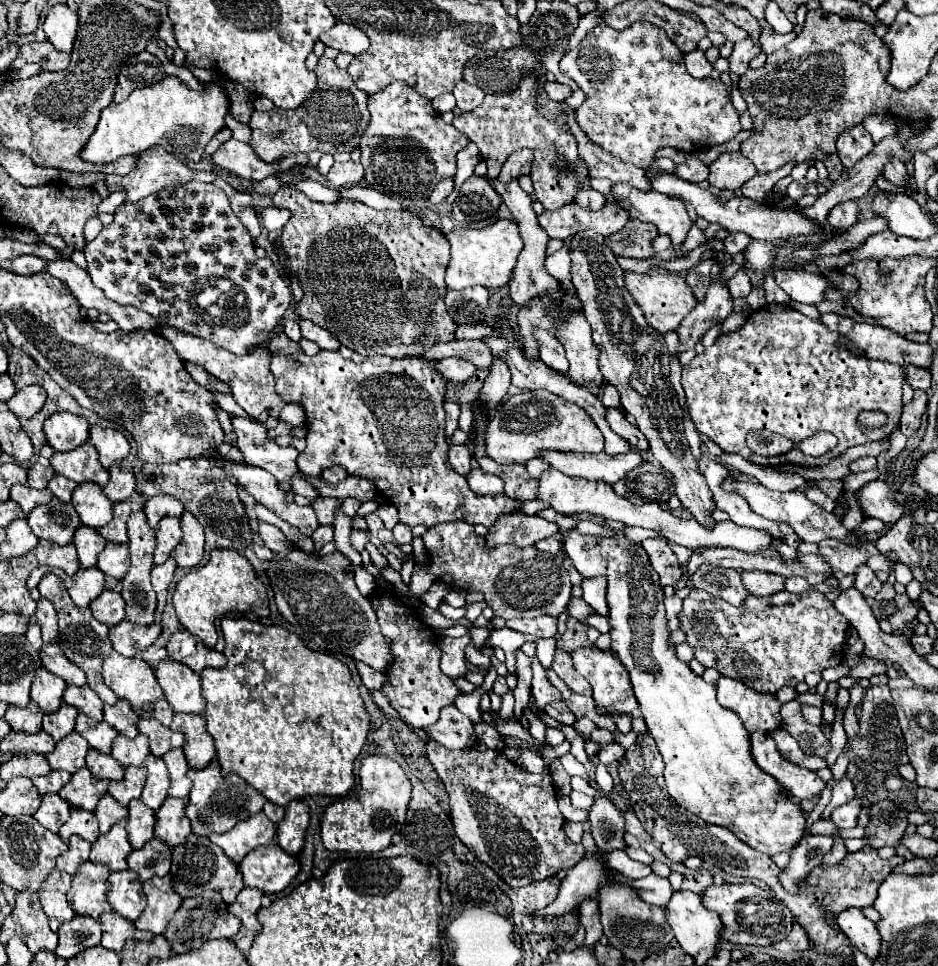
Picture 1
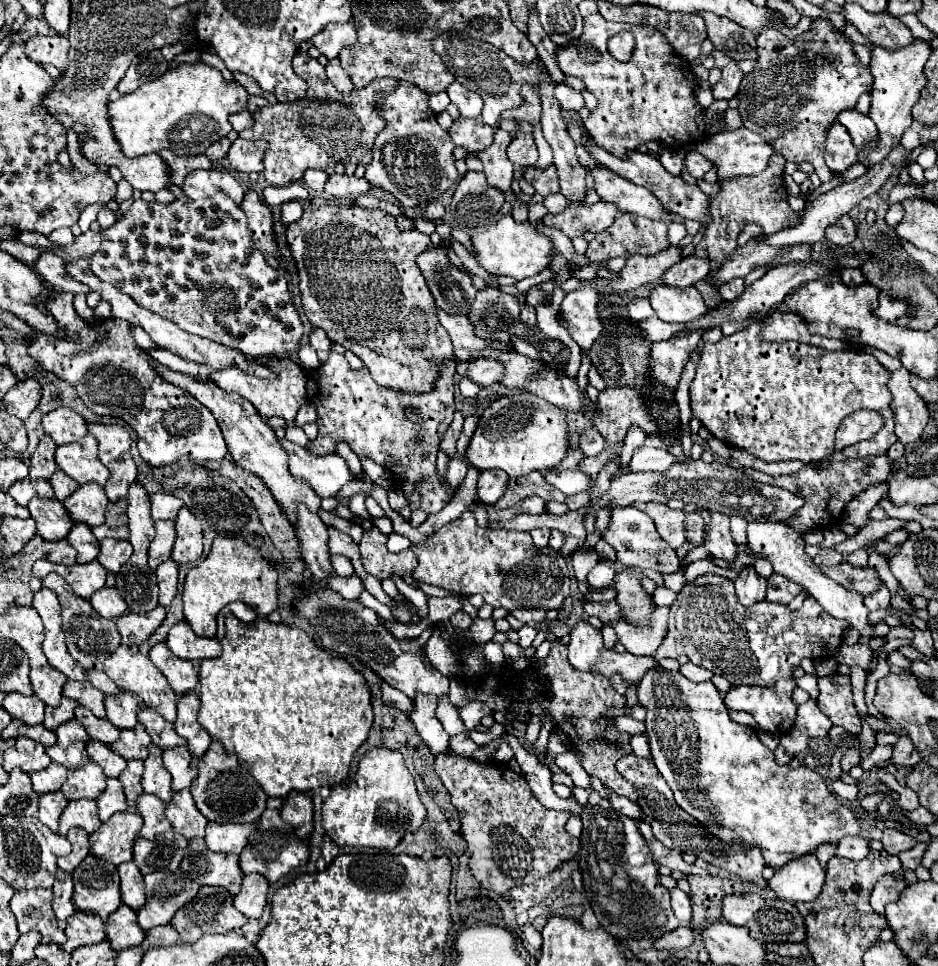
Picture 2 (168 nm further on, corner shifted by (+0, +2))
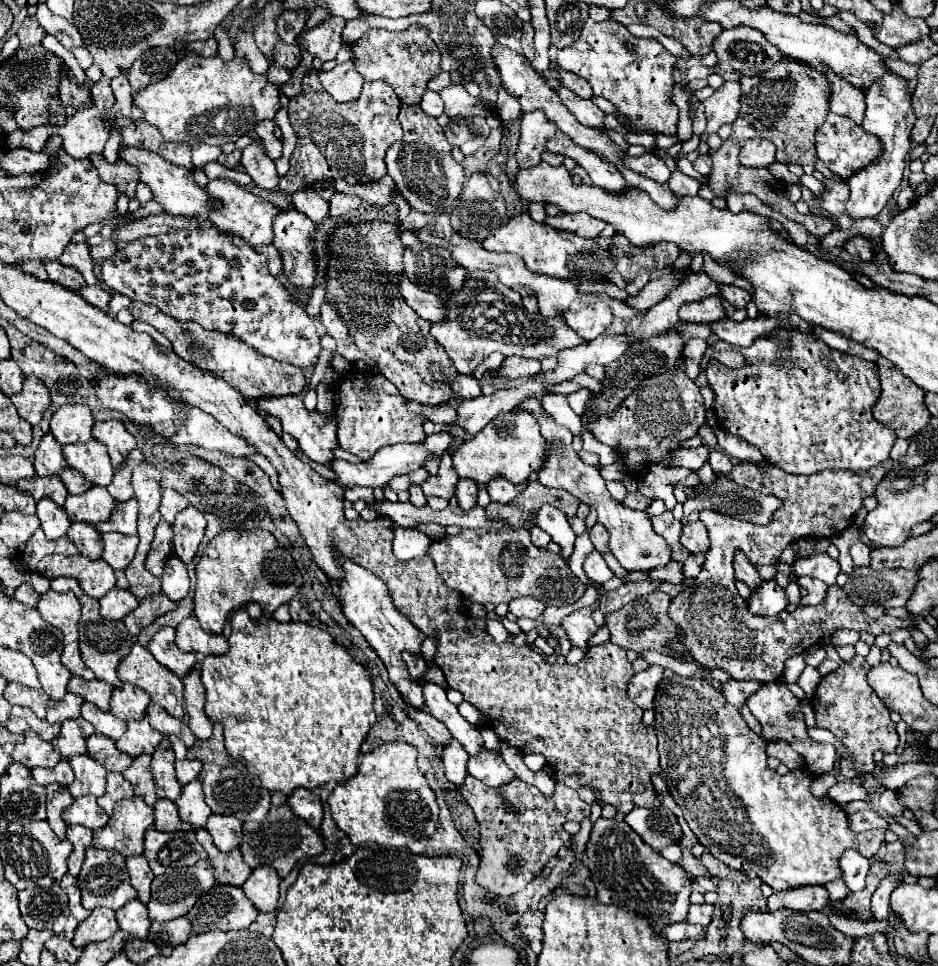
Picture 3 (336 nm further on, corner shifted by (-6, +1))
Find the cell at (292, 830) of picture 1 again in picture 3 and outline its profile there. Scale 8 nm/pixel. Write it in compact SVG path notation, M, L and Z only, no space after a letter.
M296 789L290 797L288 797L288 805L294 811L294 815L302 817L310 827L320 829L322 823L322 805L316 793L308 791L308 789Z

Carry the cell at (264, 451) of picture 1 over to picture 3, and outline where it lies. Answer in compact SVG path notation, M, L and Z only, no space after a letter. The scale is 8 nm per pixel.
M436 433L436 435L428 435L428 439L424 443L398 443L398 445L388 445L388 447L382 447L380 451L376 451L376 455L364 463L348 463L348 461L342 461L342 459L334 459L334 461L328 461L326 465L334 471L336 475L336 485L342 485L342 489L354 489L354 487L370 487L370 489L376 489L376 487L384 487L394 475L404 475L404 473L410 473L418 467L424 465L424 461L430 457L430 455L442 455L448 445L450 445L452 437L448 433Z

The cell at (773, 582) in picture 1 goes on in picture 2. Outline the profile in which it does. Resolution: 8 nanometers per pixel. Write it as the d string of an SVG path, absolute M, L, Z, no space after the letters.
M772 574L768 578L768 594L766 600L770 602L780 602L780 604L788 604L790 600L794 600L800 592L804 592L804 588L780 574Z

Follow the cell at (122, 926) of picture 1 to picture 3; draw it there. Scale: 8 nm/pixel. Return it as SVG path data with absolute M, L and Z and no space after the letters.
M134 899L128 905L124 905L122 909L118 909L116 911L116 921L118 921L122 931L134 935L136 939L146 939L148 937L148 927L150 927L148 909L138 899Z

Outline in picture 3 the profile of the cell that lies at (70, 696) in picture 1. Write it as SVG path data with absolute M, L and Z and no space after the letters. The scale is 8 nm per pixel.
M72 677L70 683L68 683L68 691L82 695L86 701L94 703L98 709L108 711L112 685L108 685L108 683L104 683L104 681L98 681L98 679L86 681L86 679L82 679L82 677Z

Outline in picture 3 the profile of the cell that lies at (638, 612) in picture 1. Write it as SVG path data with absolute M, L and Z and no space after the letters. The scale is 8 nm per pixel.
M660 681L654 697L654 711L660 765L668 791L700 843L722 863L756 875L774 891L782 891L798 885L824 885L840 877L838 859L846 849L858 849L864 857L872 859L882 847L884 829L854 833L848 825L848 815L838 803L828 797L818 799L812 795L810 787L814 775L808 769L791 770L783 776L768 769L768 743L748 727L740 711L708 681Z

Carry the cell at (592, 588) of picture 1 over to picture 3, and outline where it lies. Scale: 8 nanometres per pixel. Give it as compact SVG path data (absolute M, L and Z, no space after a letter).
M592 551L586 561L584 561L584 571L588 575L590 581L596 581L596 583L606 583L614 577L614 573L610 571L610 567L604 563L602 555L598 551Z

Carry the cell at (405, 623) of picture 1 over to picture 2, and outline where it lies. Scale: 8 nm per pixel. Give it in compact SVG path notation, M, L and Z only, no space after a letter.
M420 696L420 700L416 700L416 712L410 716L410 720L416 724L418 734L422 736L424 744L430 748L434 756L450 754L450 736L436 720L436 714L432 712L432 704L436 704L432 696Z

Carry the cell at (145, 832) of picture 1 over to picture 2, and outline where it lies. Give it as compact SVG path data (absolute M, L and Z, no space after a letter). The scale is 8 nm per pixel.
M142 794L138 798L138 806L136 810L140 812L140 816L144 818L144 826L140 830L140 836L142 838L148 838L152 840L154 836L166 832L172 828L172 824L166 820L164 816L164 802L152 794Z

